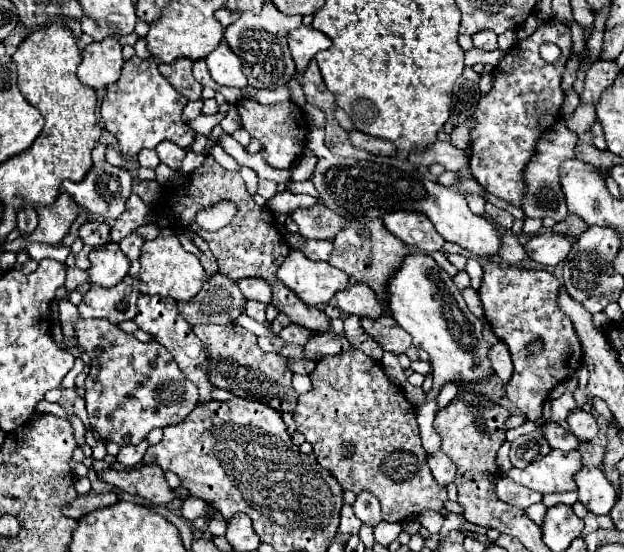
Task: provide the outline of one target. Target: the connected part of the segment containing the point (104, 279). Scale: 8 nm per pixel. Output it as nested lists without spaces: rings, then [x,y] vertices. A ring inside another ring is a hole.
[[[108,243],[106,249],[94,249],[90,253],[90,283],[100,287],[116,287],[120,279],[128,275],[130,261],[122,255],[118,243]]]

